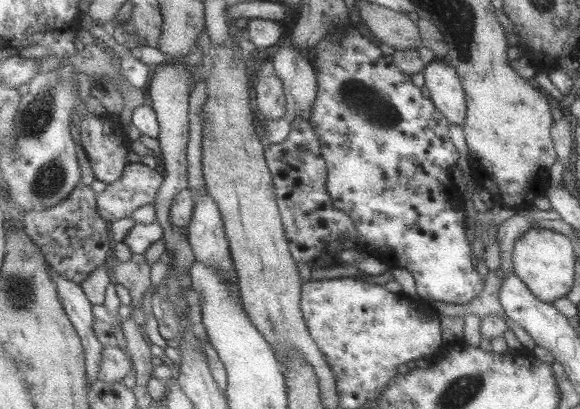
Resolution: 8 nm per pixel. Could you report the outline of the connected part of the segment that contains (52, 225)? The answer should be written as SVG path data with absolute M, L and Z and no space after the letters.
M83 144L78 146L78 157L82 177L77 188L57 206L43 211L27 212L22 215L21 220L27 233L44 251L45 258L53 270L68 280L83 284L89 275L110 258L111 234L109 234L109 221L103 218L98 210L98 193L91 188L91 184L98 178Z

